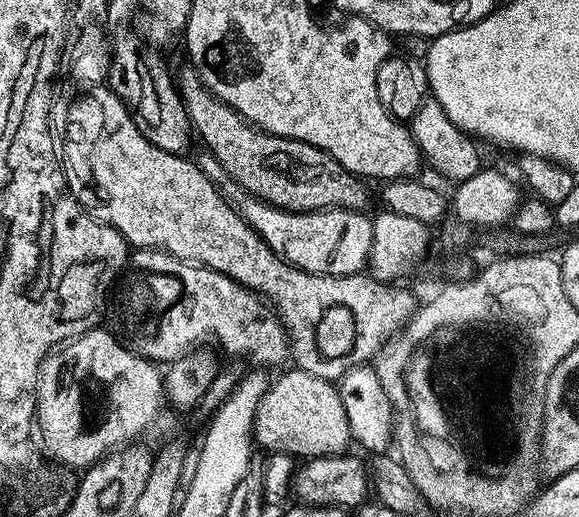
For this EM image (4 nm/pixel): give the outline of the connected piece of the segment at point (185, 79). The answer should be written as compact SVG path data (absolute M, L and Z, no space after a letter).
M188 72L188 74L178 75L177 78L177 89L179 94L183 98L183 107L187 110L187 115L191 120L192 131L204 142L206 153L211 154L220 164L221 168L225 168L225 172L231 179L234 180L236 187L240 191L252 194L255 198L259 199L261 202L268 202L270 206L279 206L282 210L298 210L300 212L306 212L309 210L358 210L360 212L366 211L367 205L371 202L371 194L367 191L368 183L364 179L360 178L357 174L350 174L347 170L342 168L337 168L333 159L323 151L314 148L305 148L304 143L295 142L292 138L278 138L276 134L268 134L266 130L260 130L251 125L246 118L242 118L240 114L236 112L229 104L222 102L217 95L211 93L203 82L199 78L199 75L194 72Z

